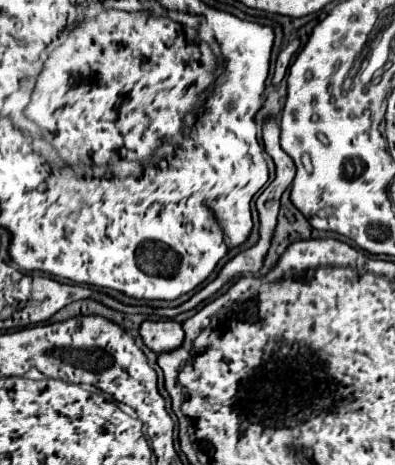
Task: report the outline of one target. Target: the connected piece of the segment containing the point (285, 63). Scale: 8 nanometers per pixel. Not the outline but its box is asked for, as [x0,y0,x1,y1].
[273,39,299,85]

